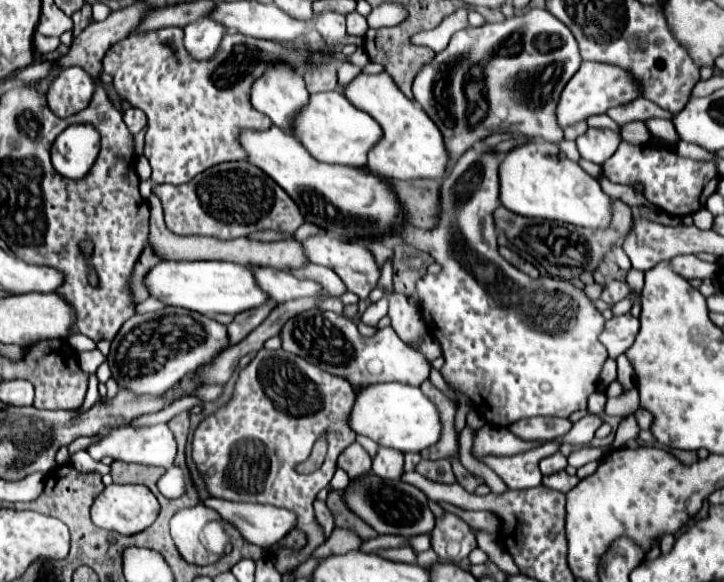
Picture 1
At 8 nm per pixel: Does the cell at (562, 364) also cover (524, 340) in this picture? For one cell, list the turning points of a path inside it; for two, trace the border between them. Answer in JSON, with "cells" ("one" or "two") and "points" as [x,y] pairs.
{"cells":"one","points":[[542,352]]}

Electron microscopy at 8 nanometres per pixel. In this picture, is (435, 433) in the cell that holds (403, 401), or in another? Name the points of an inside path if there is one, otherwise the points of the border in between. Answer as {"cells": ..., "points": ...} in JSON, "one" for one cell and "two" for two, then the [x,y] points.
{"cells":"one","points":[[417,429]]}

